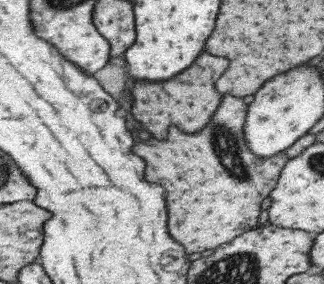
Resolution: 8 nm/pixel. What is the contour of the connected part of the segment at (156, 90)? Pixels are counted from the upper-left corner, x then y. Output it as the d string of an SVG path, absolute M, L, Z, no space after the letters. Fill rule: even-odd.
M202 52L200 56L196 56L196 60L190 64L190 68L184 68L180 74L164 80L162 84L160 81L142 82L142 80L138 80L138 82L134 82L132 90L130 90L132 116L138 122L142 120L142 126L158 140L164 138L166 126L176 126L178 130L182 126L182 132L196 132L210 120L212 112L218 106L220 94L214 90L212 84L224 72L226 64L228 64L226 58L210 56L208 52ZM180 90L186 90L186 92L182 92L182 100L180 100ZM164 120L166 120L166 124L164 124Z

